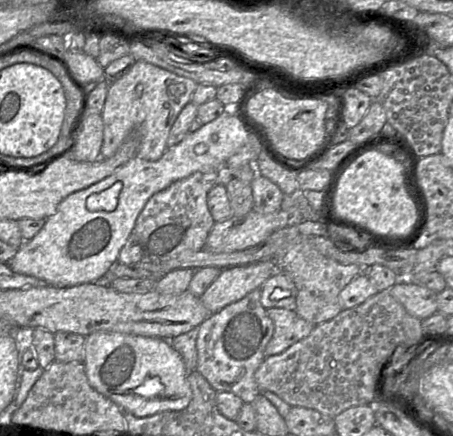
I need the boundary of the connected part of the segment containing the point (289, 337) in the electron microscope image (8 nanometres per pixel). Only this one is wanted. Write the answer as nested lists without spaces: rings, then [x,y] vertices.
[[[268,308],[274,323],[274,333],[265,348],[265,357],[277,355],[307,337],[315,325],[303,319],[295,309]]]

